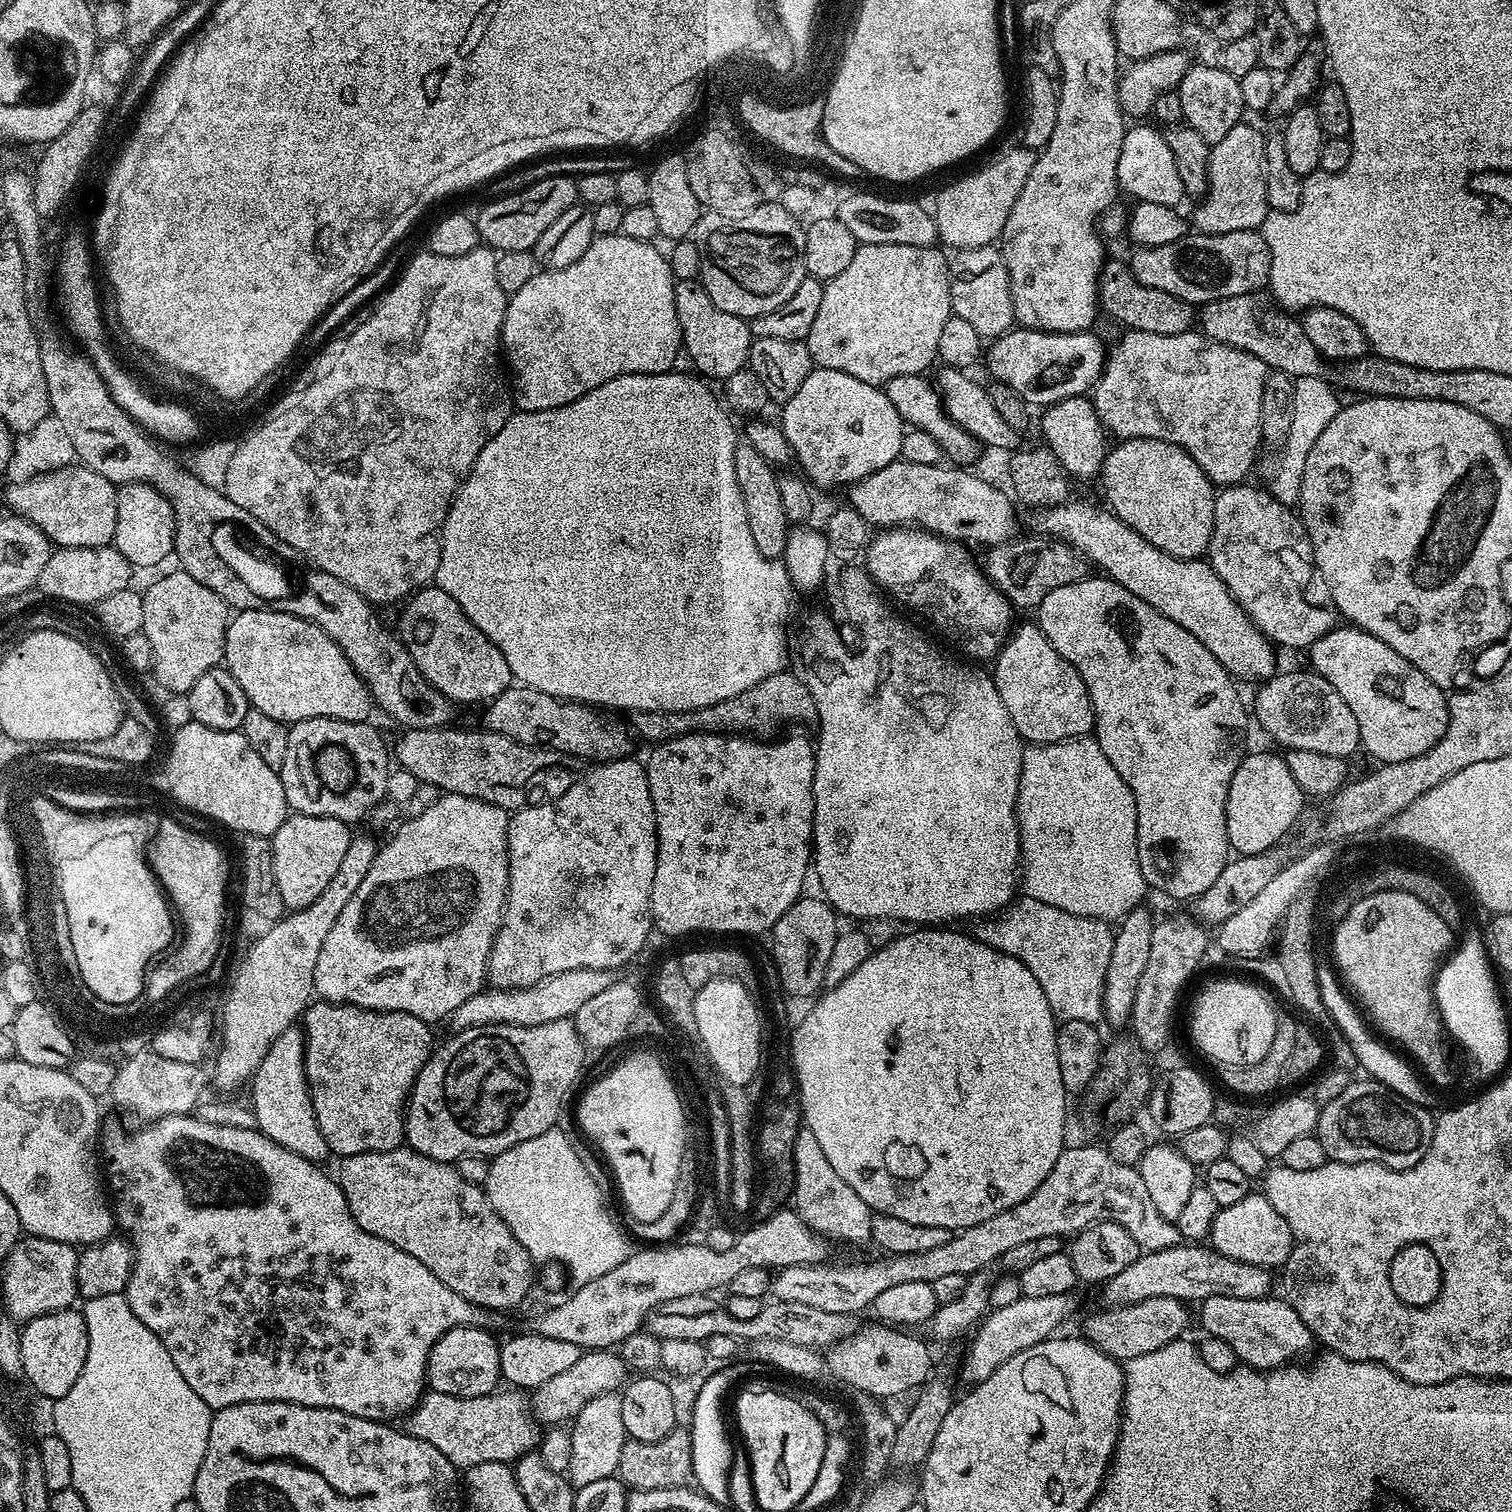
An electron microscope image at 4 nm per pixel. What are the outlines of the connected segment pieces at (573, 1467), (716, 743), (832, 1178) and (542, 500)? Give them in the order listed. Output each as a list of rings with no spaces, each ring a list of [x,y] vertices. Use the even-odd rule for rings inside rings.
[[[619,1391],[590,1398],[590,1402],[586,1402],[582,1410],[578,1410],[576,1419],[571,1421],[570,1431],[570,1466],[566,1475],[573,1489],[590,1486],[590,1482],[602,1482],[602,1478],[617,1475],[622,1446],[628,1439],[626,1426],[622,1426],[622,1402]]]
[[[800,730],[793,736],[784,736],[777,744],[768,744],[767,739],[753,738],[748,734],[721,734],[718,732],[691,732],[685,736],[679,736],[673,740],[665,740],[653,747],[652,757],[646,760],[648,769],[648,785],[650,786],[650,798],[654,802],[654,814],[656,815],[656,841],[658,842],[658,850],[656,851],[656,869],[654,870],[654,882],[652,883],[652,922],[657,933],[665,932],[668,936],[684,936],[687,932],[741,932],[744,936],[756,936],[759,932],[764,934],[771,933],[772,928],[778,922],[778,918],[782,918],[782,914],[786,914],[786,910],[790,910],[790,906],[794,906],[796,900],[801,899],[802,893],[805,891],[804,879],[810,876],[810,861],[813,859],[812,850],[812,821],[814,820],[814,794],[812,793],[812,783],[814,782],[814,770],[816,769],[816,750],[811,739],[800,733]]]
[[[801,1127],[797,1136],[794,1145],[794,1170],[794,1208],[810,1228],[815,1228],[828,1238],[837,1236],[848,1244],[867,1245],[871,1241],[870,1222],[874,1215],[872,1209],[866,1206],[866,1202],[862,1202],[862,1198],[858,1198],[858,1194],[854,1194],[854,1190],[850,1190],[850,1186],[846,1186],[846,1182],[842,1182],[842,1178],[838,1178],[838,1173],[834,1171],[834,1166],[830,1166],[818,1138],[814,1138],[809,1128]]]
[[[673,370],[658,374],[622,374],[618,378],[610,378],[610,382],[602,382],[602,386],[590,390],[590,394],[582,394],[582,398],[566,406],[537,412],[513,411],[508,417],[506,426],[502,426],[502,430],[498,430],[498,434],[494,434],[494,438],[490,438],[486,446],[482,446],[482,454],[478,454],[474,466],[468,471],[468,477],[456,491],[456,497],[452,499],[452,505],[444,519],[444,529],[440,531],[440,561],[434,581],[435,587],[446,590],[446,594],[450,594],[450,598],[454,598],[458,606],[462,606],[466,618],[470,618],[470,622],[474,622],[474,626],[478,626],[478,630],[482,630],[482,634],[486,634],[486,638],[490,638],[490,642],[494,642],[494,646],[502,650],[502,658],[506,658],[506,666],[510,666],[513,677],[521,685],[557,696],[559,700],[565,702],[599,706],[604,710],[621,708],[625,714],[642,710],[673,712],[674,710],[698,710],[706,706],[714,706],[714,702],[726,702],[726,698],[734,698],[734,694],[742,694],[742,690],[750,690],[750,686],[758,686],[758,682],[785,671],[787,664],[784,663],[788,660],[788,615],[792,612],[792,596],[794,597],[792,580],[788,577],[783,559],[762,558],[758,545],[754,542],[750,530],[750,518],[746,518],[746,502],[738,486],[738,477],[734,475],[734,450],[738,437],[736,437],[736,428],[732,425],[733,417],[722,403],[721,397],[717,393],[716,397],[699,375],[688,372]]]

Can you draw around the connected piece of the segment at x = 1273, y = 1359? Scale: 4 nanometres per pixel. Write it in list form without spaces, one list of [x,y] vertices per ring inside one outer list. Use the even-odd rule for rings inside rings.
[[[1271,1295],[1262,1298],[1206,1298],[1199,1301],[1200,1324],[1207,1335],[1222,1338],[1234,1349],[1241,1365],[1257,1370],[1283,1368],[1304,1356],[1314,1345],[1312,1331],[1298,1318],[1298,1310],[1283,1298],[1272,1300]]]

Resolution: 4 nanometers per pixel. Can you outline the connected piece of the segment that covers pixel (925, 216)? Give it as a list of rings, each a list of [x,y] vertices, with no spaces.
[[[852,194],[848,197],[845,195],[841,199],[836,217],[860,244],[901,244],[930,248],[938,240],[935,215],[912,200],[886,200],[874,194]]]

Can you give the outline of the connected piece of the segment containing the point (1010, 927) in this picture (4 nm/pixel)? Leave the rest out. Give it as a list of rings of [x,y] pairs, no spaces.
[[[1021,895],[1013,899],[1003,912],[981,919],[977,924],[980,924],[974,929],[977,940],[1002,954],[1010,954],[1010,958],[1018,958],[1018,962],[1022,962],[1022,966],[1026,966],[1026,970],[1030,970],[1030,974],[1038,978],[1038,986],[1042,986],[1042,994],[1046,994],[1046,1002],[1050,1002],[1050,1010],[1057,1021],[1073,1020],[1096,1024],[1103,1017],[1106,968],[1110,966],[1114,935],[1109,921],[1066,914],[1066,910],[1058,910],[1058,906],[1046,906],[1046,902]]]

